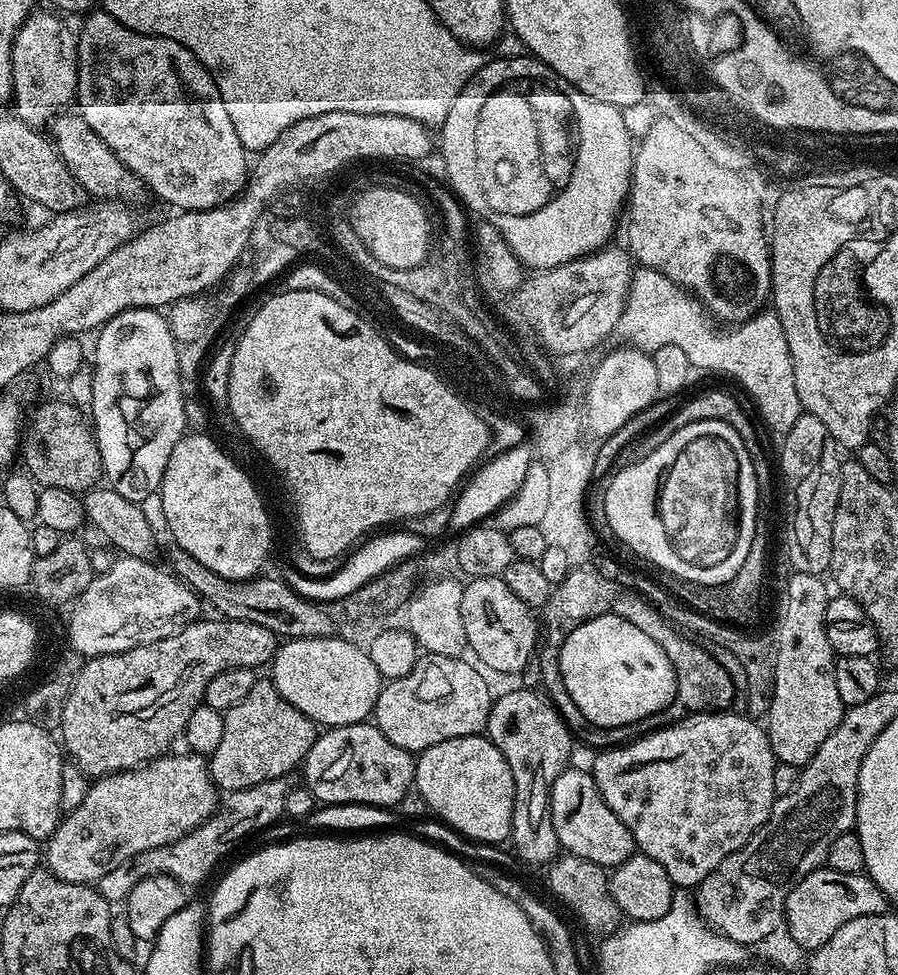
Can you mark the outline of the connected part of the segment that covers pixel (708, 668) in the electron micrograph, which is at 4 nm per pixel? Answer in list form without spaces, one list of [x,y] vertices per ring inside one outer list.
[[[617,591],[611,615],[626,618],[626,622],[638,626],[638,630],[642,630],[642,634],[654,638],[654,642],[658,642],[658,646],[662,646],[662,650],[666,650],[666,654],[672,660],[672,667],[676,669],[675,703],[681,704],[686,710],[685,713],[699,714],[731,709],[736,690],[730,674],[712,657],[711,651],[707,647],[704,649],[702,645],[695,644],[692,640],[680,640],[679,631],[669,631],[668,628],[664,628],[664,625],[660,624],[659,616],[652,613],[651,608],[644,604],[639,591]]]

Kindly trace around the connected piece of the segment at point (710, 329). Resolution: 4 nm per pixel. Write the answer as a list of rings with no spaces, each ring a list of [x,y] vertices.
[[[640,266],[632,273],[628,300],[624,304],[622,318],[618,318],[615,335],[621,336],[624,339],[621,341],[631,347],[641,348],[649,354],[667,344],[678,346],[686,353],[686,358],[690,358],[693,369],[721,372],[737,380],[748,391],[765,426],[772,432],[788,432],[802,415],[786,334],[775,311],[761,310],[749,320],[729,328],[717,326],[691,291],[678,287],[658,270]]]

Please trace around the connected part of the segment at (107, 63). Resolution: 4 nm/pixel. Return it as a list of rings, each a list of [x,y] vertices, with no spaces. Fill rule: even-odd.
[[[92,10],[83,17],[84,25],[78,28],[78,39],[76,41],[76,53],[78,54],[78,86],[76,87],[75,103],[80,104],[79,115],[106,142],[106,146],[116,157],[126,165],[130,171],[143,182],[145,189],[152,192],[160,200],[165,200],[168,204],[173,204],[173,209],[185,212],[201,212],[211,208],[221,208],[235,200],[244,186],[248,182],[250,175],[250,153],[242,146],[238,138],[238,130],[234,130],[234,122],[230,122],[230,114],[226,111],[226,102],[222,102],[222,94],[218,94],[216,79],[209,74],[207,68],[202,66],[202,62],[186,46],[174,42],[165,36],[154,36],[143,32],[134,32],[122,22],[118,22],[110,13],[103,10]]]

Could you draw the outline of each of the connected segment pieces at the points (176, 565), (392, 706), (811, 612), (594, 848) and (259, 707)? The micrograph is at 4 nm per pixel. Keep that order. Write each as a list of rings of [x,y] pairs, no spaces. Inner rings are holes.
[[[175,546],[169,547],[167,567],[179,580],[184,581],[205,605],[217,608],[226,620],[254,622],[266,626],[277,638],[297,640],[298,638],[326,638],[337,635],[337,621],[332,620],[327,607],[298,595],[283,579],[261,574],[251,580],[227,580],[207,566],[202,566],[198,558],[186,554]]]
[[[421,655],[414,670],[410,670],[406,678],[389,680],[381,687],[374,713],[376,727],[386,734],[386,738],[390,738],[390,742],[394,742],[394,746],[402,746],[402,750],[413,754],[424,752],[430,746],[438,746],[438,742],[446,742],[450,738],[481,735],[488,726],[494,692],[488,689],[484,681],[485,673],[475,663],[467,664],[466,661],[458,656],[446,658]]]
[[[792,572],[789,577],[789,580],[783,581],[782,584],[784,596],[778,600],[780,609],[776,612],[776,623],[774,623],[778,668],[773,684],[773,698],[766,715],[766,731],[777,761],[801,769],[810,762],[810,758],[814,758],[814,754],[818,754],[818,746],[822,746],[822,742],[830,738],[830,734],[843,718],[846,706],[842,698],[838,698],[838,686],[834,682],[838,657],[830,646],[830,638],[824,637],[826,622],[822,595],[830,589],[829,585],[823,583],[820,576],[811,576],[805,572]]]
[[[575,766],[564,769],[552,787],[552,795],[548,797],[554,834],[558,838],[560,848],[567,855],[586,858],[586,862],[594,862],[600,868],[611,870],[626,862],[637,851],[634,838],[626,826],[606,806],[606,798],[598,790],[591,771]]]
[[[257,679],[250,694],[246,694],[238,706],[230,706],[230,710],[224,713],[222,742],[218,742],[218,750],[214,750],[207,761],[208,773],[212,775],[217,789],[225,793],[279,780],[287,777],[287,772],[295,768],[297,771],[303,765],[317,735],[317,725],[306,718],[302,710],[286,702],[286,698],[282,698],[282,694],[278,694],[272,685],[271,679]]]

